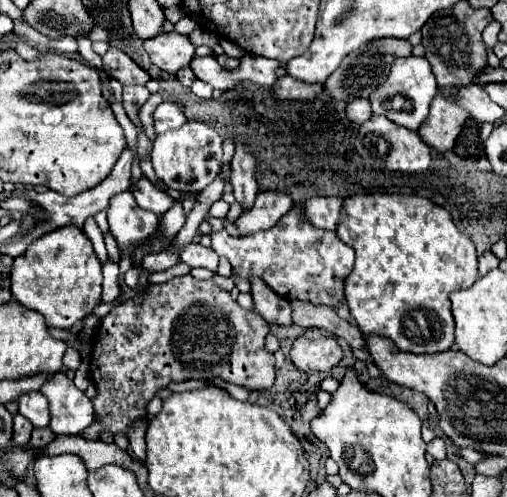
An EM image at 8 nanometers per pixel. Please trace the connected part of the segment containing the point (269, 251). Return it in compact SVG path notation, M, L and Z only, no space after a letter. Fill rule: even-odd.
M295 206L287 218L265 232L233 238L225 230L211 234L213 250L219 256L227 256L233 270L251 280L251 276L263 278L279 296L289 300L305 300L311 304L325 304L337 308L343 300L343 280L353 268L353 248L343 244L335 232L315 230L301 216L301 206Z

